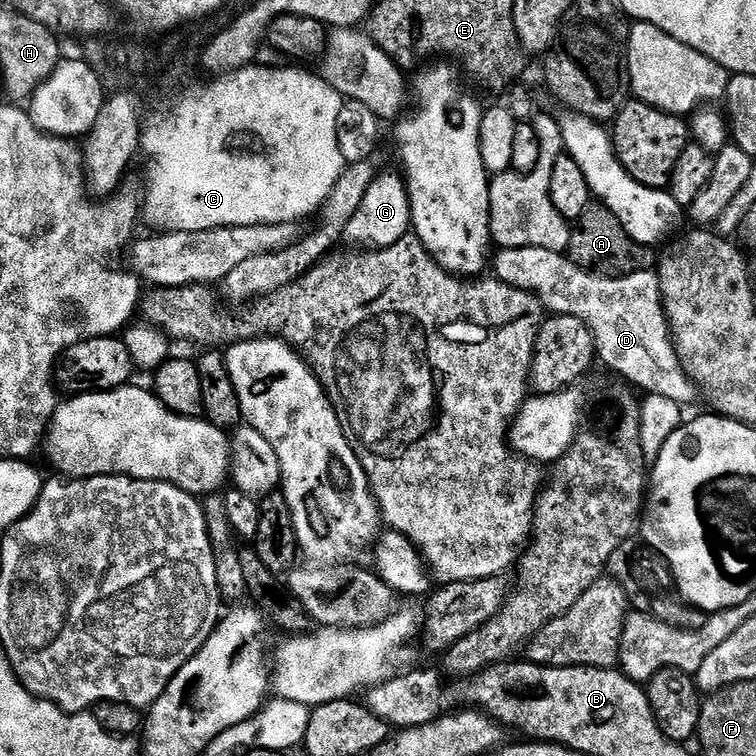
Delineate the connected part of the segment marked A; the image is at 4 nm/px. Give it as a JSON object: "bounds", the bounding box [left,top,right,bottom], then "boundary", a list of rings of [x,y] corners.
{"bounds":[566,202,658,276],"boundary":[[[599,202],[589,204],[586,211],[574,222],[566,255],[578,267],[594,272],[597,276],[629,276],[635,272],[650,272],[658,264],[657,253],[647,244],[634,242],[634,238],[626,234],[622,222],[618,222],[612,211]]]}

